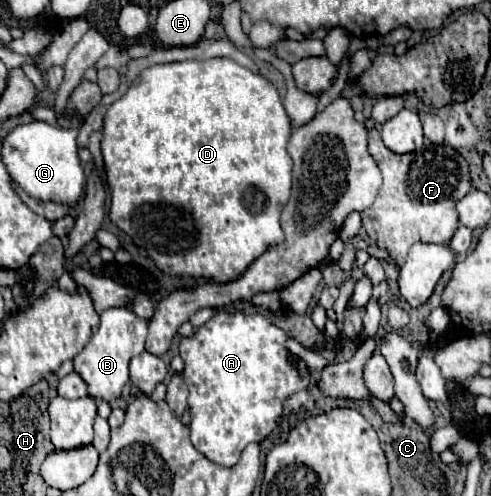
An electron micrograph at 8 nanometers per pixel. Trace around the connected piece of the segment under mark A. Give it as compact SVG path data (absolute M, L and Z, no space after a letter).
M219 307L205 325L193 331L193 337L183 337L179 341L179 355L185 361L183 377L189 387L187 407L191 413L191 443L209 461L221 467L237 465L249 443L261 443L277 429L287 397L311 387L313 379L309 369L299 369L297 357L287 347L289 339L293 339L291 331L277 327L259 313L227 311L225 307Z

